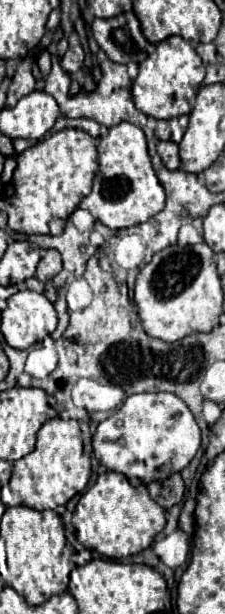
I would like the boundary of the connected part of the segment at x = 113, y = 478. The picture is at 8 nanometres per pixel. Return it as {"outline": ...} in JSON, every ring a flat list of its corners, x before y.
{"outline":[[104,472,98,476,96,484,82,494,74,510,71,526,65,527,65,536,69,543,75,541,96,550,107,558,128,558,152,546,154,536,162,532,166,524,166,510,158,506,146,486,130,486,128,478,118,472]]}

